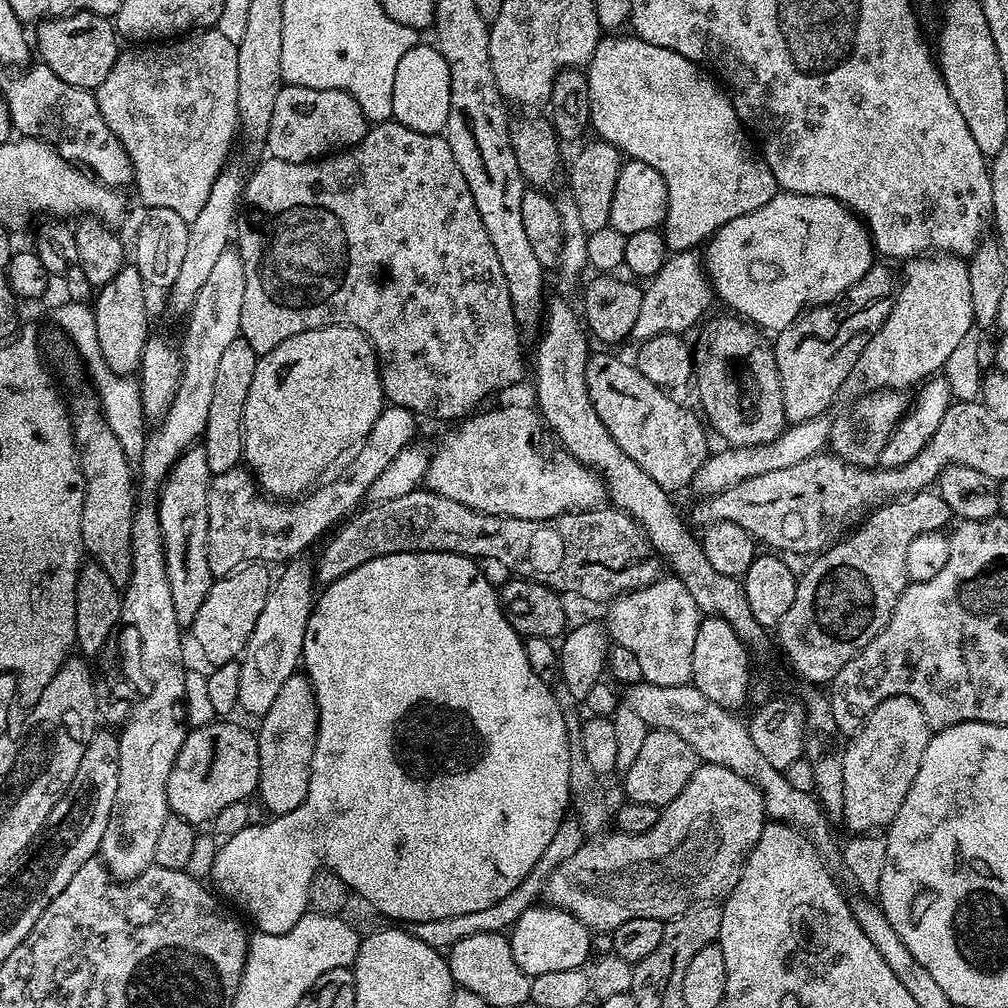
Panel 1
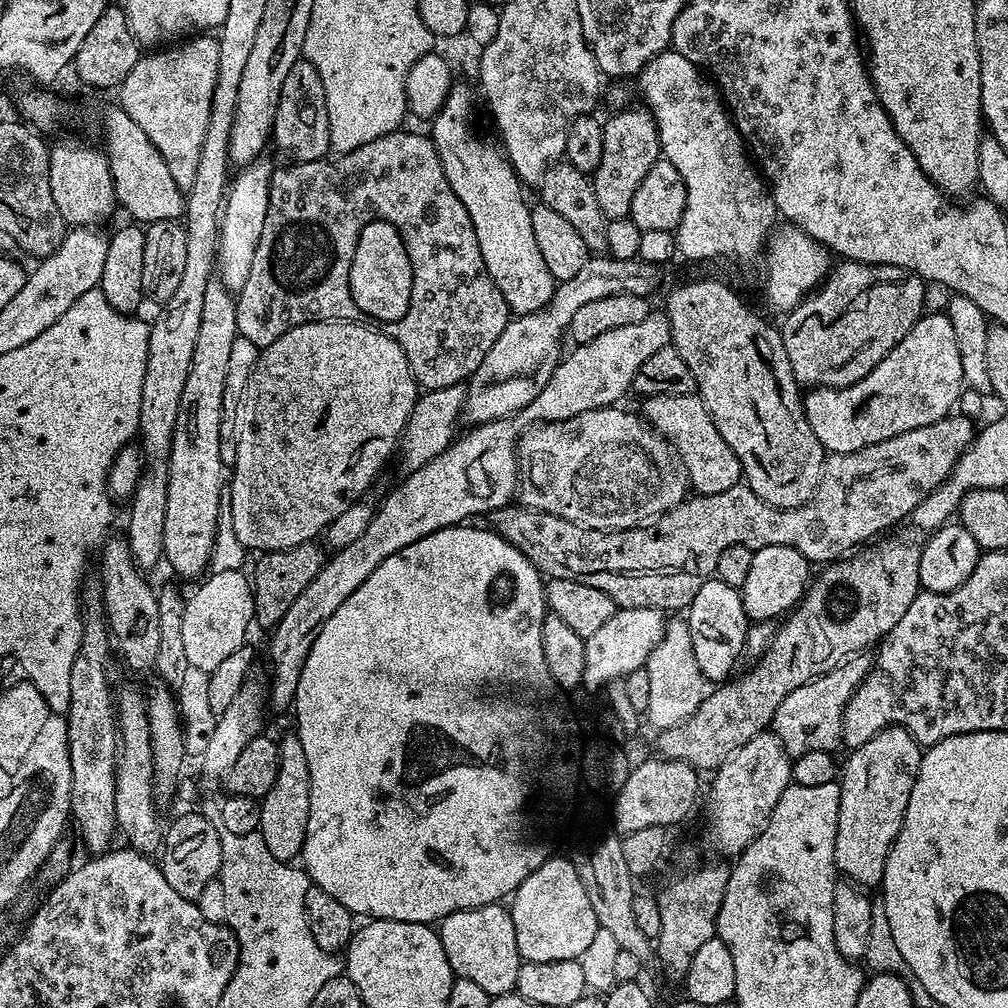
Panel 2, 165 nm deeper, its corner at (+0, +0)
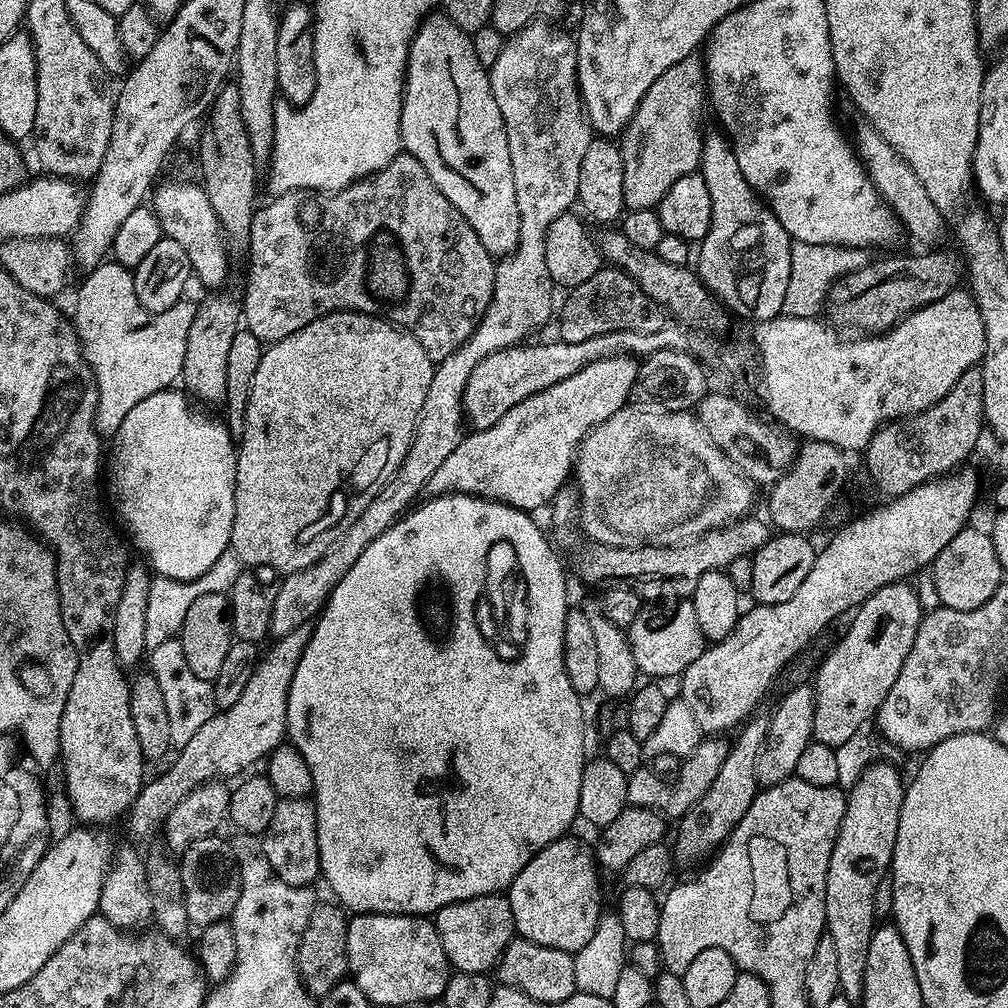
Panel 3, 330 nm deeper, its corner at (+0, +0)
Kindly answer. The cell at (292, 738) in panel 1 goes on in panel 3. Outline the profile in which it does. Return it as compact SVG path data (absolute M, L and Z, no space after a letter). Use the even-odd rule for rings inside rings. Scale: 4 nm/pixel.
M308 798L277 799L274 818L262 833L266 862L290 886L307 888L315 885L320 876L320 855L318 854L318 830L316 829L316 805Z

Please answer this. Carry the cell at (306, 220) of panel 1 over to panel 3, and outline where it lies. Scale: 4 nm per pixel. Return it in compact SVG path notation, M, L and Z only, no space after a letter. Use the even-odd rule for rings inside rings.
M401 154L382 170L378 170L373 176L364 176L356 180L350 186L346 186L341 192L331 194L317 194L308 191L306 188L299 188L293 192L282 192L271 197L273 200L268 205L257 207L252 225L250 226L250 238L248 239L248 250L246 259L248 259L248 286L242 295L242 324L254 338L258 338L260 343L267 346L294 334L294 330L302 330L310 322L314 322L323 316L329 316L331 312L367 312L374 316L379 316L388 321L389 324L395 324L397 328L402 328L410 333L417 342L426 350L426 354L433 362L445 360L458 346L462 346L474 334L474 330L480 324L480 320L486 314L490 306L490 298L494 290L494 278L496 277L496 264L494 258L478 242L478 234L454 210L454 206L434 186L430 174L418 162L418 158Z

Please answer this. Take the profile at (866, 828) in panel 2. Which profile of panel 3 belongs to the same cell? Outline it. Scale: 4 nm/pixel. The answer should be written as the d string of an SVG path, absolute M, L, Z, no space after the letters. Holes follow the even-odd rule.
M878 762L869 765L847 793L848 805L844 811L840 832L834 842L834 850L830 854L830 866L826 870L826 934L833 939L838 954L839 995L853 1002L863 1001L864 998L866 957L870 954L870 938L878 927L875 914L875 890L884 876L889 875L892 866L905 787L905 777L900 777L890 765L878 764Z

